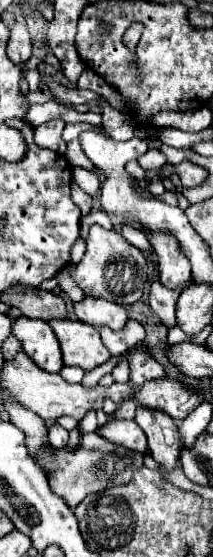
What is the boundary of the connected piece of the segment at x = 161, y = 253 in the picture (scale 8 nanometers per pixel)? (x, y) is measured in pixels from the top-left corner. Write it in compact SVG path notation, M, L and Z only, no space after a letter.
M144 232L144 236L148 238L154 252L158 254L160 282L166 288L182 288L190 280L190 264L188 264L188 258L184 256L184 252L180 252L180 244L176 244L176 240L172 240L172 236L168 236L168 232Z

